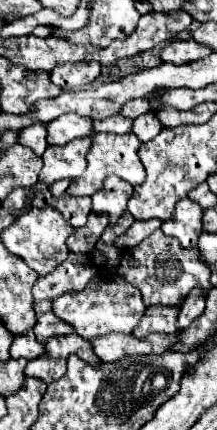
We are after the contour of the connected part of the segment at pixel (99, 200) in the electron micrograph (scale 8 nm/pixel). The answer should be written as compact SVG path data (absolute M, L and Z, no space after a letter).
M107 177L103 189L93 195L93 213L101 213L109 217L109 223L115 225L119 217L125 213L125 205L133 193L133 187L127 181L117 177Z

